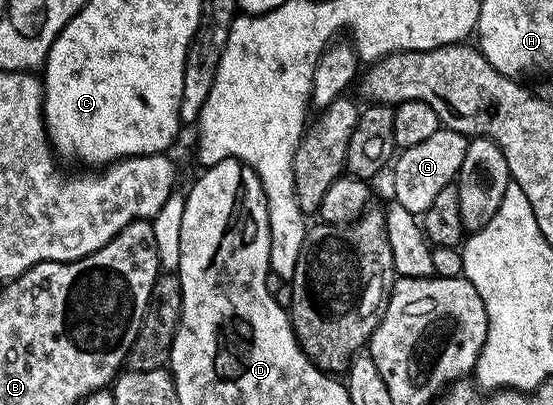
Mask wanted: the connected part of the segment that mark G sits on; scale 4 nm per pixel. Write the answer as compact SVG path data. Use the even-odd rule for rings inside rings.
M441 128L427 137L422 144L413 144L413 148L402 151L394 159L395 166L395 195L394 201L401 204L401 208L409 208L417 216L423 215L433 204L437 192L441 188L452 185L458 179L461 160L465 160L465 148L468 135L458 134L452 130Z

